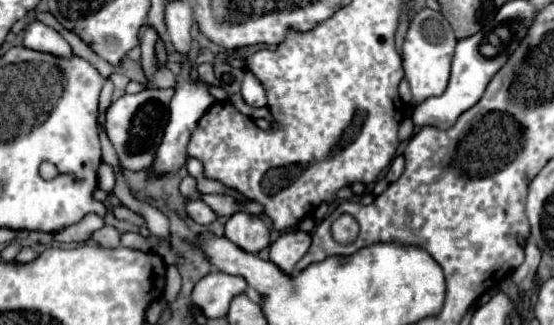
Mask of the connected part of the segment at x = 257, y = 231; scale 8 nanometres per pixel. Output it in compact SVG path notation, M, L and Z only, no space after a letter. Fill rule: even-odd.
M234 213L226 221L226 233L232 243L248 253L258 253L270 245L268 225L250 213Z

